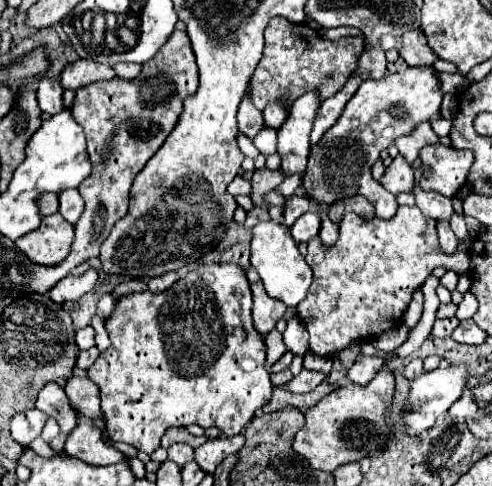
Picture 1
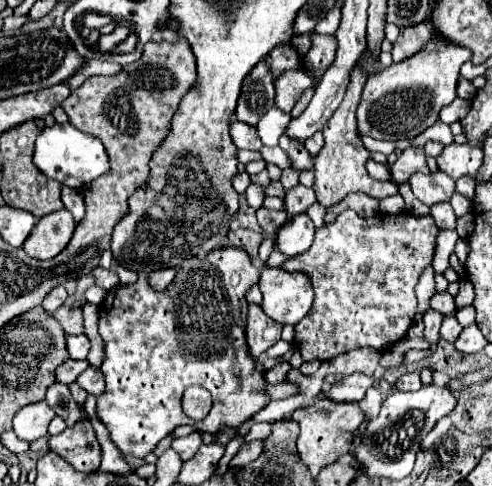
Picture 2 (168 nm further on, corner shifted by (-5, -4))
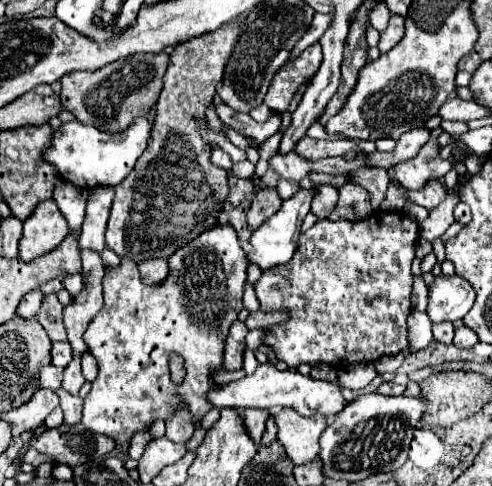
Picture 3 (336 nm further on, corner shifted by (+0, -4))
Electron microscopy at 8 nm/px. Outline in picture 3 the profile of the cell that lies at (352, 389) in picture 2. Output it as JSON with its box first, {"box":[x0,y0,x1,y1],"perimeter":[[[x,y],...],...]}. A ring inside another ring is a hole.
{"box":[207,363,345,417],"perimeter":[[[265,363],[255,369],[253,375],[245,375],[239,381],[231,381],[227,385],[219,385],[209,389],[207,401],[215,407],[237,407],[237,409],[247,409],[247,407],[257,407],[257,409],[269,409],[269,407],[291,407],[301,415],[307,415],[307,409],[311,413],[321,413],[325,417],[331,417],[345,407],[345,399],[341,397],[341,387],[337,383],[329,381],[315,381],[311,377],[301,375],[297,369],[285,369],[279,371],[273,365]]]}

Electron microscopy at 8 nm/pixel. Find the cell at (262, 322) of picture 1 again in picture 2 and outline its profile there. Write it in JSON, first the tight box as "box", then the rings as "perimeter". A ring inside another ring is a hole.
{"box":[246,303,282,359],"perimeter":[[[252,303],[248,311],[248,325],[246,325],[250,353],[258,359],[268,347],[272,347],[280,339],[280,333],[282,333],[282,325],[270,319],[260,305]]]}

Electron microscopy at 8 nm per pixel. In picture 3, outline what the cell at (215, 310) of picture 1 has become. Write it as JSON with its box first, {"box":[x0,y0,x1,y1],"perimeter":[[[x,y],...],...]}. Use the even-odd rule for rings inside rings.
{"box":[81,223,247,451],"perimeter":[[[217,223],[209,231],[203,231],[199,237],[179,247],[167,259],[167,263],[169,275],[157,285],[143,285],[137,265],[131,259],[121,257],[117,267],[105,267],[105,305],[83,333],[89,353],[97,359],[99,373],[93,381],[93,389],[85,397],[81,423],[93,433],[105,433],[113,437],[117,441],[117,449],[121,451],[127,451],[127,443],[133,433],[149,427],[155,419],[167,419],[175,411],[179,399],[189,405],[195,423],[201,421],[201,417],[211,409],[209,403],[205,403],[205,393],[209,387],[215,387],[209,379],[209,371],[221,367],[225,335],[229,333],[231,323],[237,321],[237,313],[243,309],[241,299],[247,263],[245,253],[237,241],[237,233],[229,223]],[[171,353],[177,353],[185,365],[185,379],[179,387],[173,385],[169,377]]]}

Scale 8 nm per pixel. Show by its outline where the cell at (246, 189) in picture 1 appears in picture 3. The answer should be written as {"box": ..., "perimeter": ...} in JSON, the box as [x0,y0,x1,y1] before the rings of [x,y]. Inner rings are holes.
{"box":[233,161,255,179],"perimeter":[[[241,161],[241,163],[233,163],[233,175],[235,177],[243,177],[243,179],[249,179],[253,173],[255,173],[255,165],[251,161]]]}

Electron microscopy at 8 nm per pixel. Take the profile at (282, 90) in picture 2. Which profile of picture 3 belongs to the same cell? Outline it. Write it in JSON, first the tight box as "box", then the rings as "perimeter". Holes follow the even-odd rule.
{"box":[291,13,333,57],"perimeter":[[[315,13],[309,31],[307,31],[307,33],[301,37],[301,41],[295,45],[295,49],[291,51],[291,57],[297,57],[303,49],[307,49],[307,47],[313,45],[315,41],[319,41],[321,35],[323,35],[323,33],[327,31],[327,27],[331,25],[331,19],[333,19],[333,15],[327,15],[327,13]]]}

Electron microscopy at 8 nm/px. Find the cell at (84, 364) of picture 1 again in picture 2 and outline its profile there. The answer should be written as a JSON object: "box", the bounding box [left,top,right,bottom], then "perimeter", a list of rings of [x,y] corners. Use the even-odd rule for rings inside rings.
{"box":[56,359,90,385],"perimeter":[[[68,359],[66,363],[62,363],[62,367],[56,371],[56,379],[60,381],[60,383],[66,383],[66,385],[70,385],[70,383],[74,383],[76,381],[76,377],[84,371],[84,369],[88,369],[90,367],[90,363],[84,359],[84,361],[74,361],[74,359]]]}

